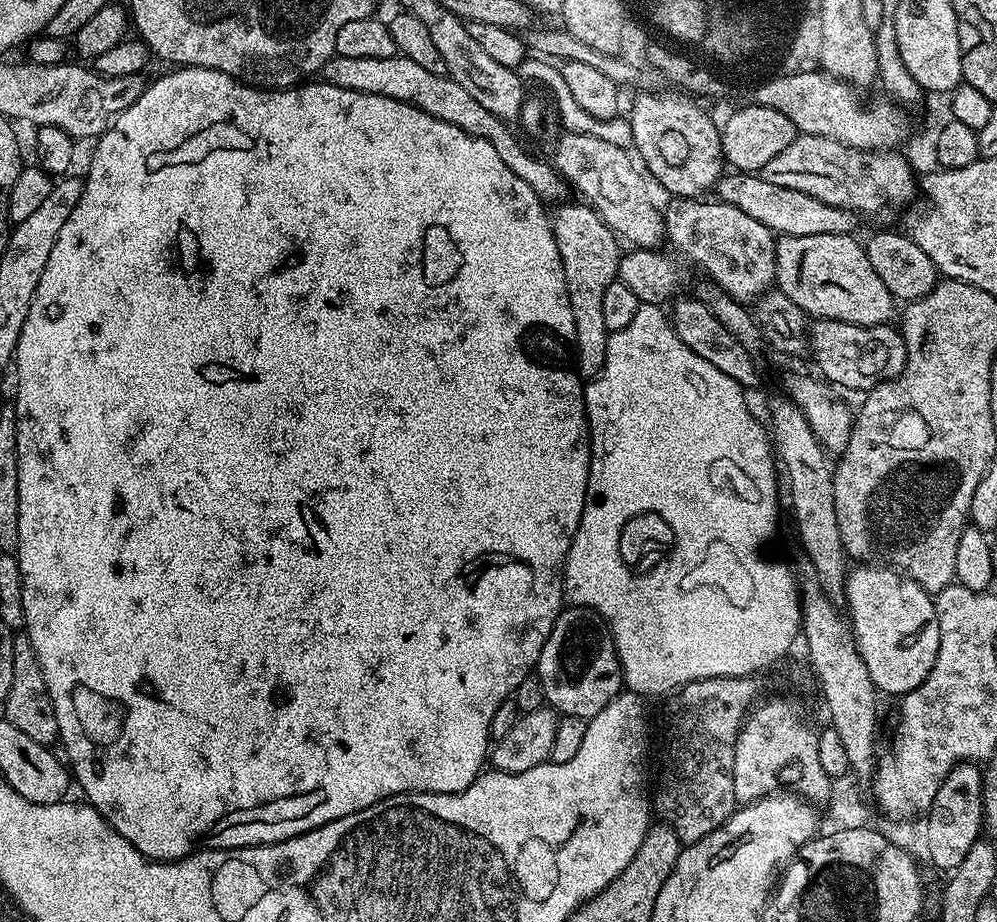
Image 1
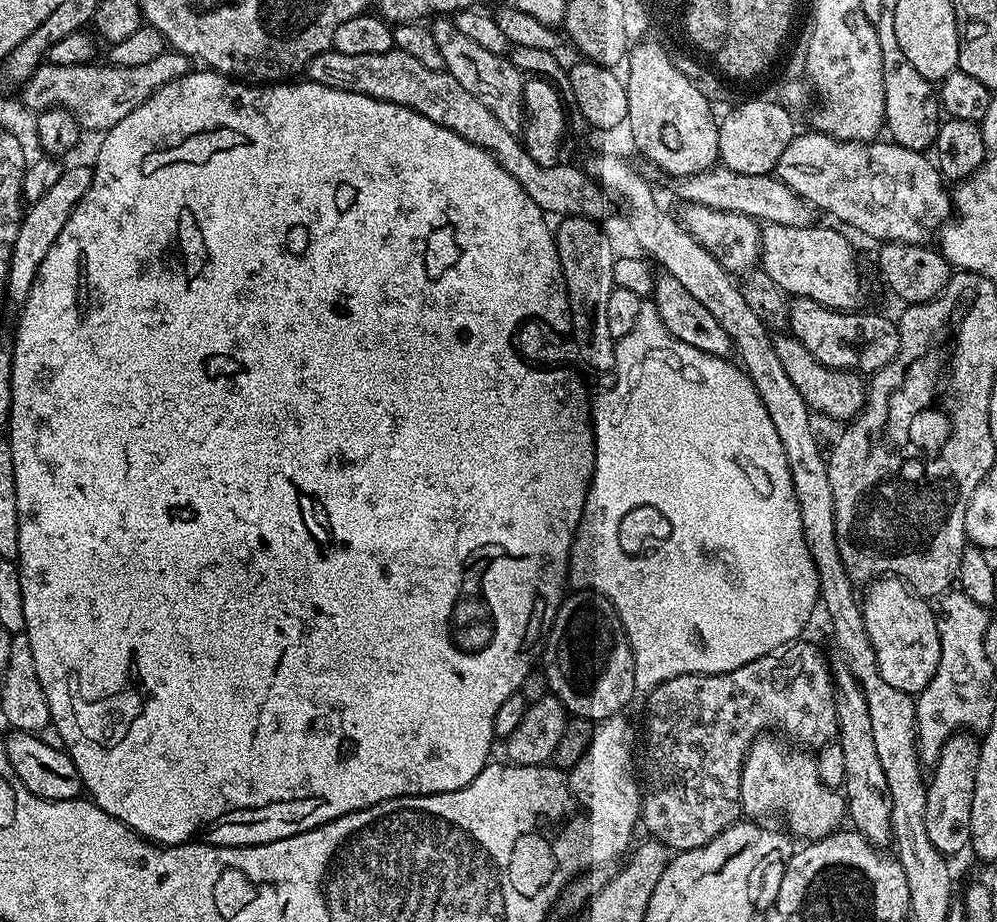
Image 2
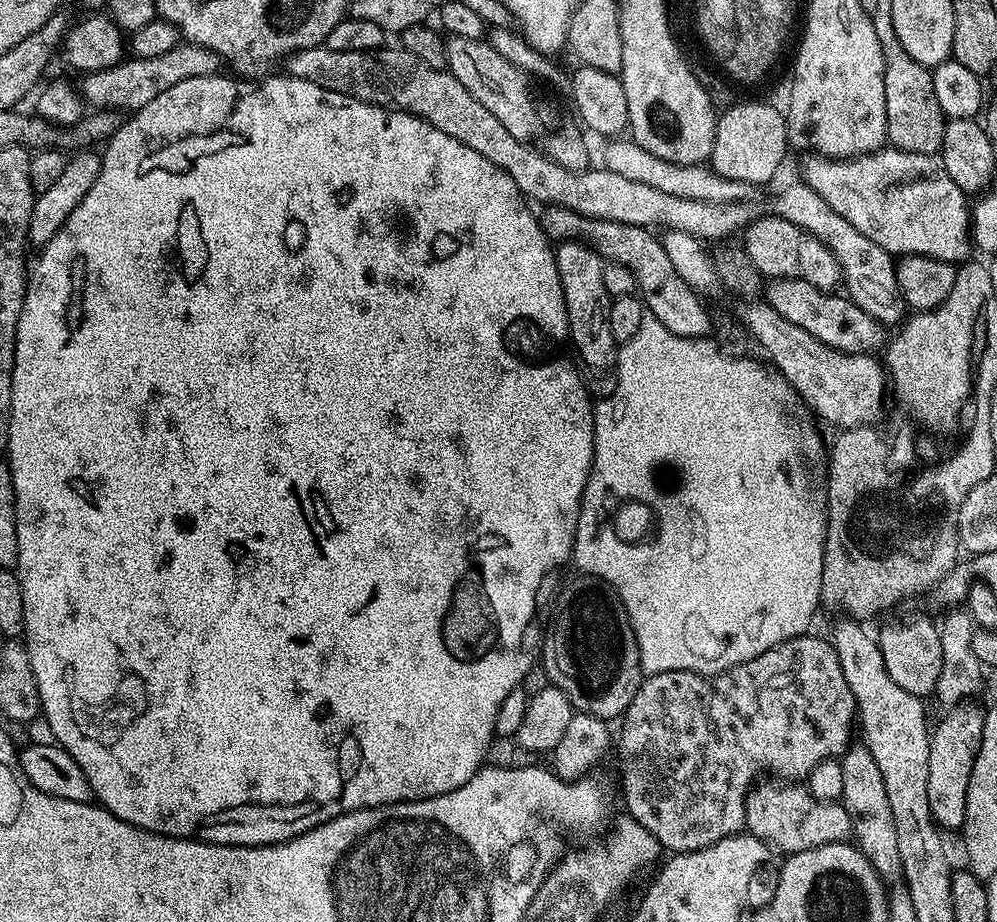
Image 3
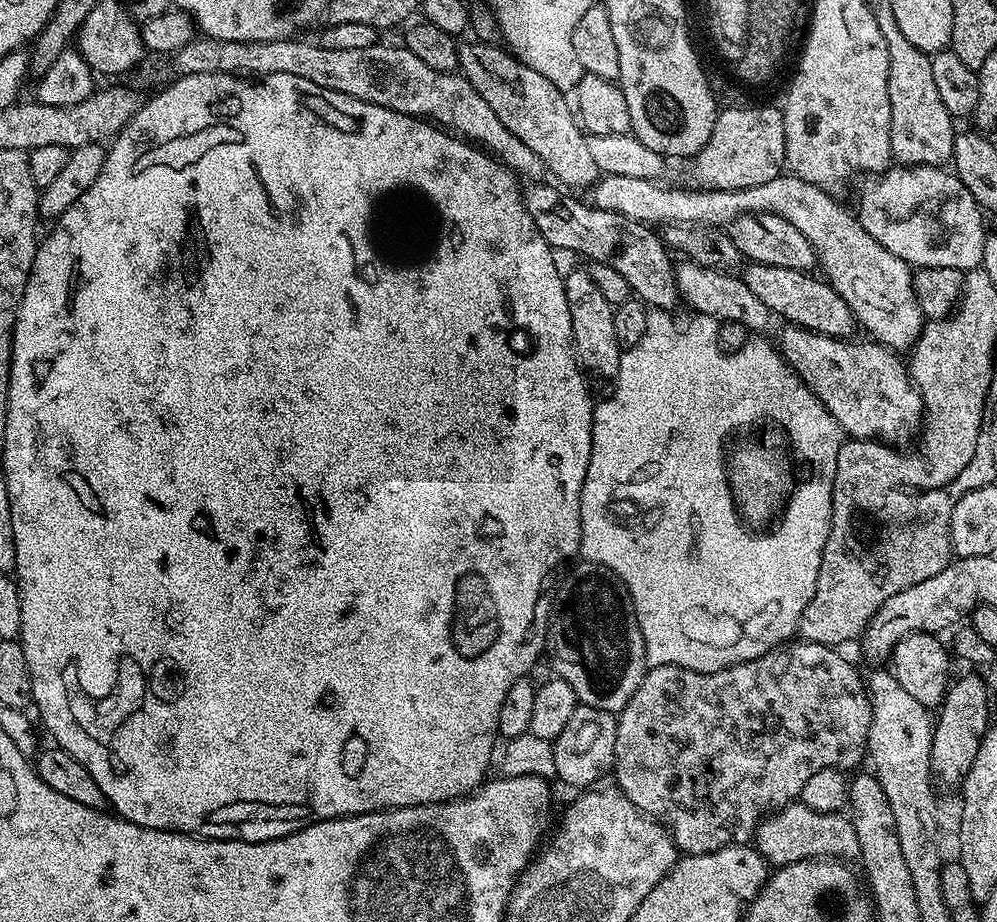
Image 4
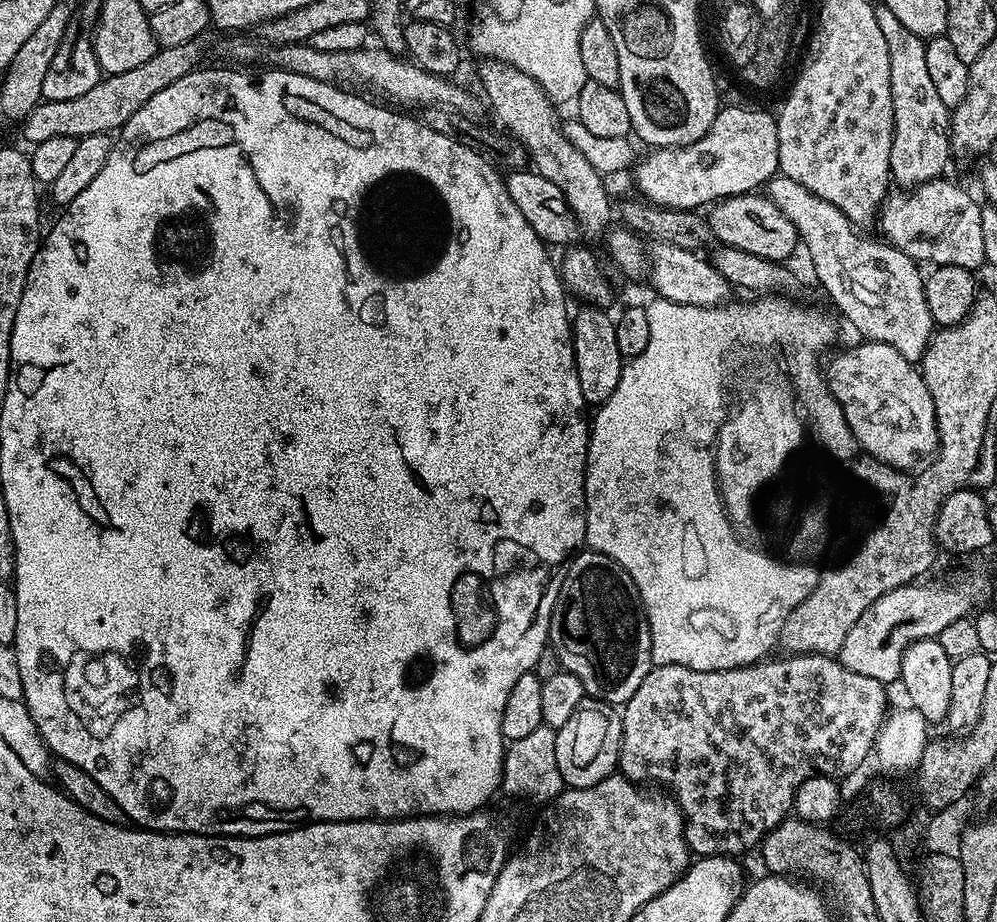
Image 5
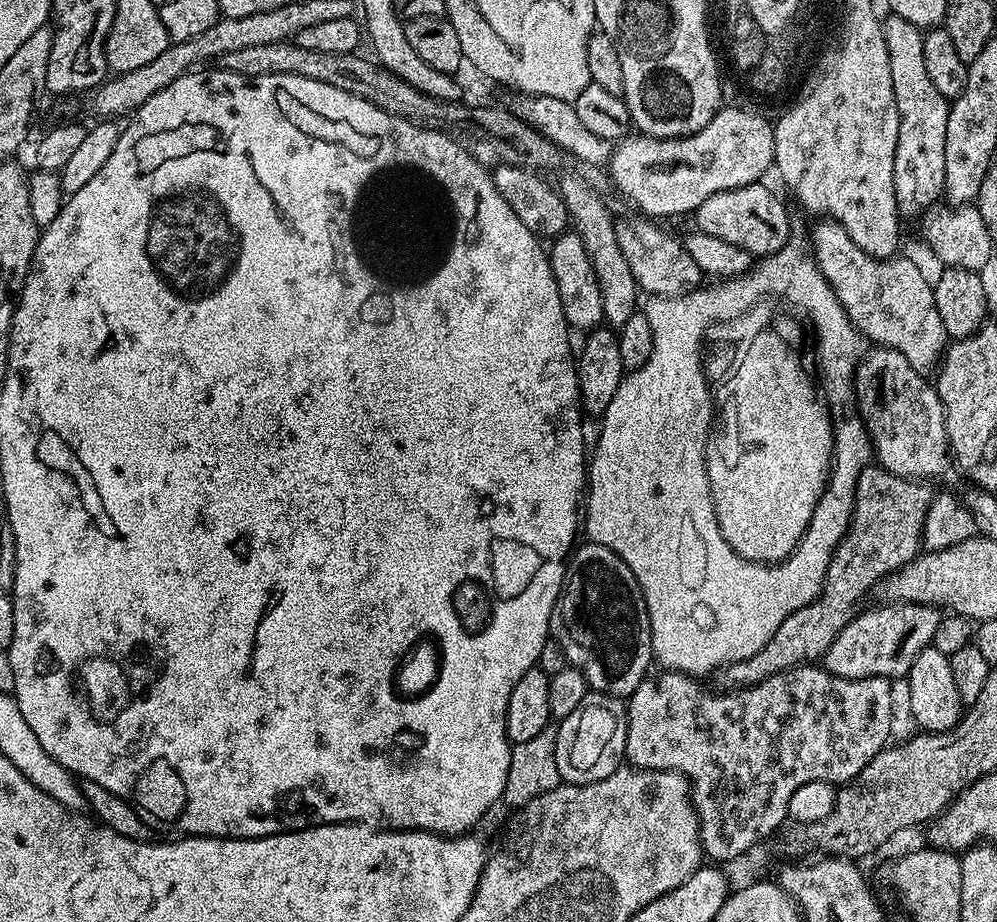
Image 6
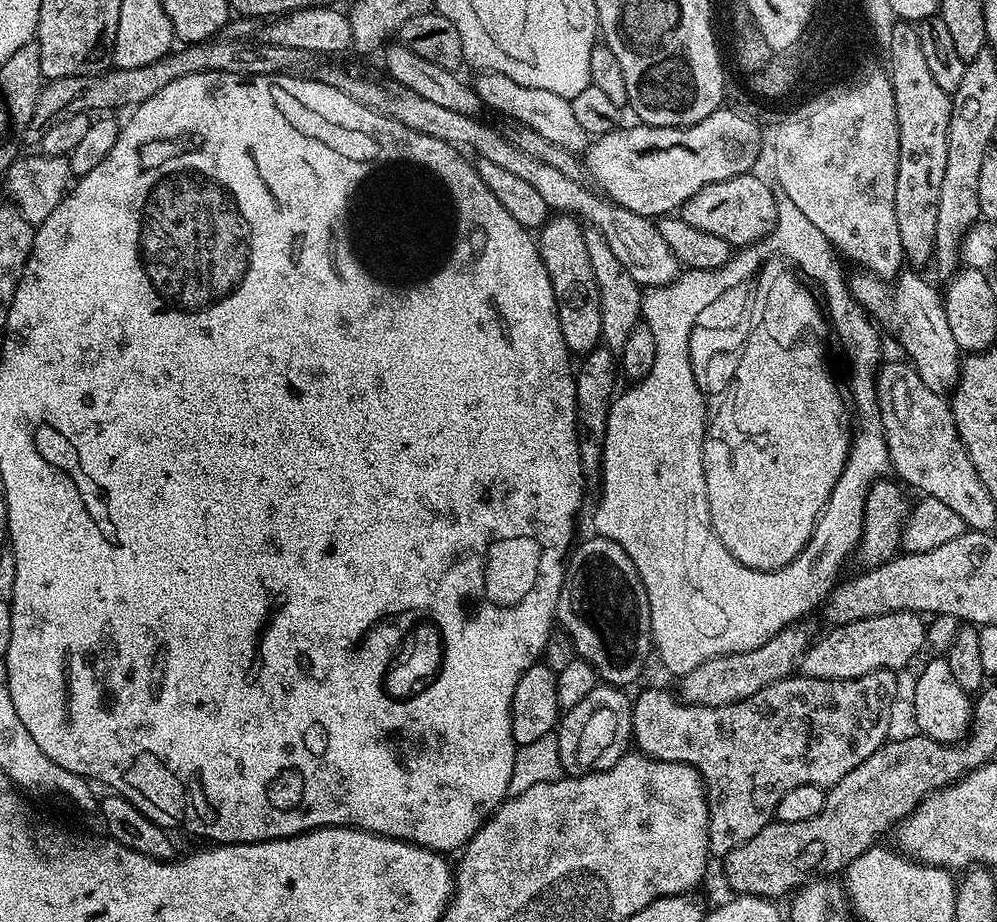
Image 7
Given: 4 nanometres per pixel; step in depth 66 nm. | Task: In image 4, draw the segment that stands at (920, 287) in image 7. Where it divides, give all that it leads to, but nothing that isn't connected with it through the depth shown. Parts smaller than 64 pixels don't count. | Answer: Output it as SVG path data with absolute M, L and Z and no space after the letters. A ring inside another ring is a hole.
M781 174L770 178L770 182L762 182L762 186L754 186L753 188L743 188L742 190L696 190L700 192L690 192L686 188L659 188L661 185L655 180L647 180L646 178L622 178L621 176L606 176L601 175L600 179L597 180L595 188L591 189L590 200L595 207L601 208L602 210L614 210L618 214L622 214L626 218L634 218L638 222L649 226L667 226L670 224L700 224L704 228L714 228L717 230L727 229L729 224L732 224L738 218L745 216L747 212L772 212L776 216L786 218L786 222L790 222L790 226L794 226L794 230L798 230L798 234L802 234L802 238L806 238L806 242L810 242L810 246L815 251L816 258L818 261L819 271L826 277L832 289L840 295L842 302L846 302L846 306L850 306L850 310L856 316L856 323L862 329L865 328L869 332L867 334L877 344L882 344L888 349L893 349L897 353L904 354L911 349L912 345L915 344L916 340L920 336L920 331L923 330L926 323L922 310L918 306L918 298L914 298L914 290L912 289L912 274L913 269L909 266L905 260L898 258L894 254L890 254L890 250L886 250L886 246L882 246L882 242L874 242L874 238L870 238L870 234L866 234L864 227L860 225L860 221L856 219L855 215L851 211L848 212L835 200L833 193L826 188L819 188L817 184L811 184L806 182L802 178L791 174Z

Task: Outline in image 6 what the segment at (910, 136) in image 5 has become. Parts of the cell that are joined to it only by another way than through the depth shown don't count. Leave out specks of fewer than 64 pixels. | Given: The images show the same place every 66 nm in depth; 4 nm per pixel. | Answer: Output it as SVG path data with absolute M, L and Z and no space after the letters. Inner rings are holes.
M891 14L885 15L882 23L886 50L890 54L890 82L894 82L894 98L900 115L898 146L894 150L896 210L901 217L920 218L944 195L946 118L950 101L938 94L926 74L924 32L921 28L906 22L906 18Z

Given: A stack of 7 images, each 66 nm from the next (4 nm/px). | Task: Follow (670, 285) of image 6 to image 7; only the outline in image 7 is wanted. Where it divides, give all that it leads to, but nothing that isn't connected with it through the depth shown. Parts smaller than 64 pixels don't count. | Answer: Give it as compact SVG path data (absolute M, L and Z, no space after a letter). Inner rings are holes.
M320 68L314 72L314 76L323 84L329 84L350 94L350 98L362 102L370 110L388 116L418 134L438 138L438 142L446 142L469 153L477 152L475 155L479 159L494 162L497 166L513 172L518 178L523 178L525 182L530 182L530 186L538 190L538 194L548 204L549 209L560 214L575 216L596 228L602 234L602 238L606 238L610 250L622 262L622 266L626 266L634 282L638 282L645 289L669 284L680 275L682 271L680 260L672 253L670 246L666 246L666 238L662 238L659 227L649 217L634 214L634 210L614 203L599 191L574 182L546 162L530 157L525 151L512 144L507 135L504 134L504 137L498 129L491 128L484 118L458 114L458 110L450 110L450 106L437 106L435 102L429 102L427 98L414 94L414 90L406 90L406 86L396 83L391 78L371 80L368 76L355 76L344 68Z

